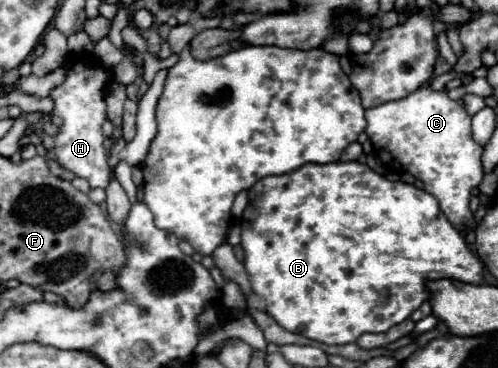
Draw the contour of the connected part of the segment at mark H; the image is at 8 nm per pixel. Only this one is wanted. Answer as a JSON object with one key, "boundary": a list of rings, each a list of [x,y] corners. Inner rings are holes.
{"boundary":[[[81,59],[67,71],[65,83],[51,91],[51,97],[55,101],[55,109],[51,115],[63,119],[63,127],[55,137],[57,161],[61,167],[73,171],[77,177],[87,179],[91,189],[95,187],[105,189],[109,183],[107,153],[103,149],[103,133],[101,133],[101,123],[107,117],[107,107],[103,99],[107,83],[109,83],[109,75],[103,65],[83,63]]]}

